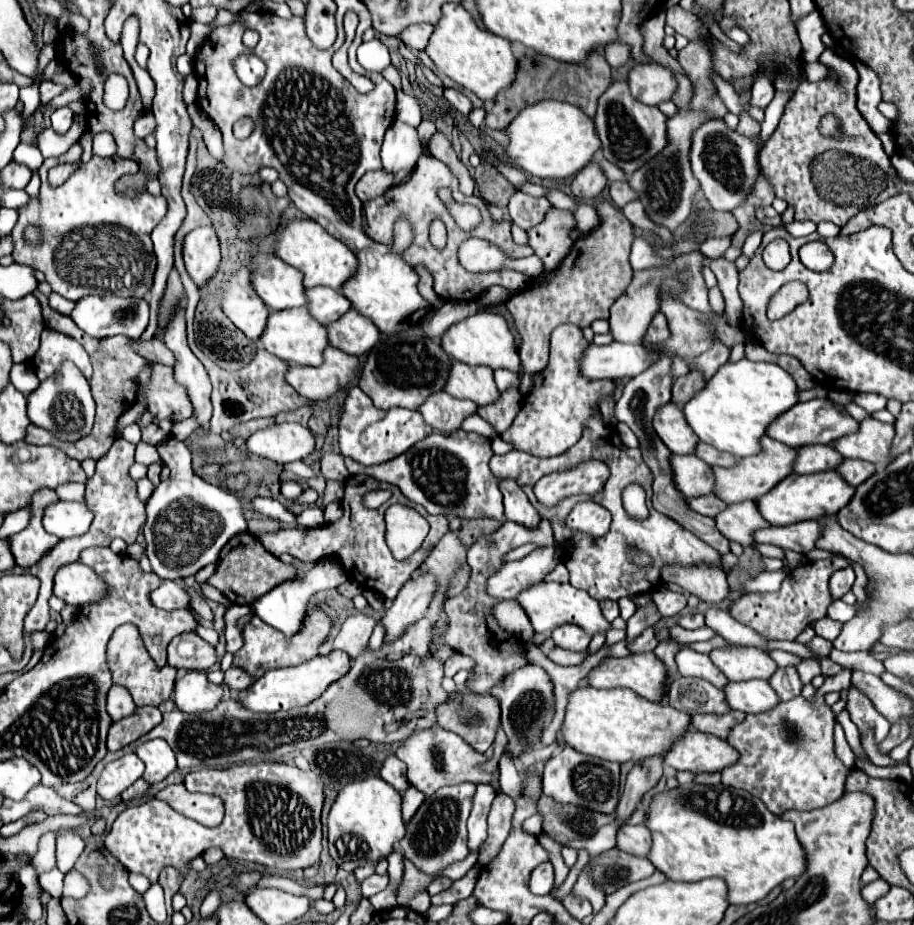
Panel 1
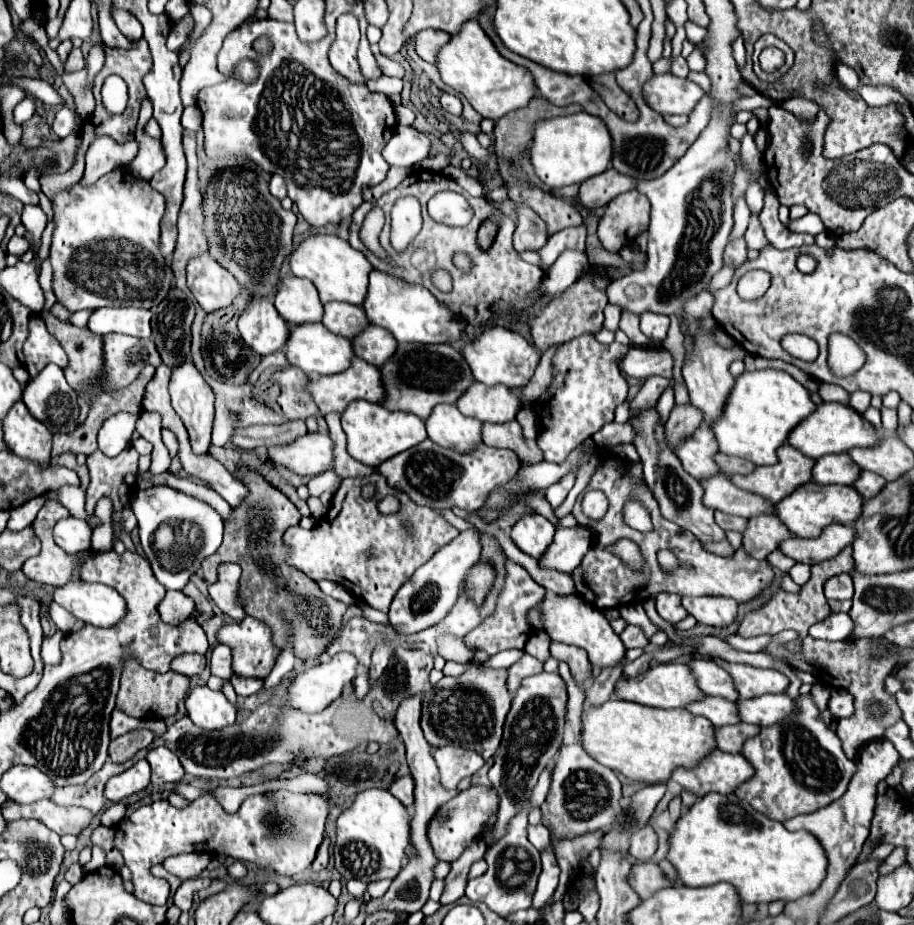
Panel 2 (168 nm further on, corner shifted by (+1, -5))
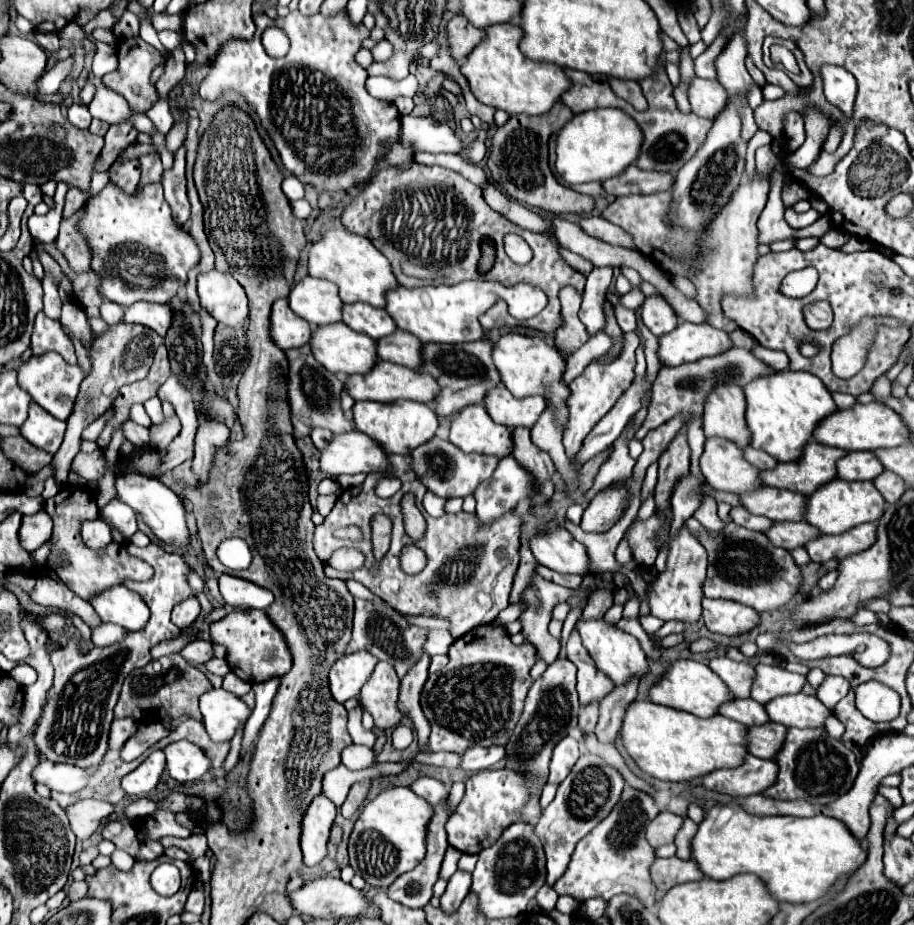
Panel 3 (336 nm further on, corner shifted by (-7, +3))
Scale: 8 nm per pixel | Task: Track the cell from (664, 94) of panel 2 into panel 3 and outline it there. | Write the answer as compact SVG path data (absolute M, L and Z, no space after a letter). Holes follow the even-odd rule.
M694 78L694 82L690 84L688 98L690 98L692 112L702 118L708 118L708 120L714 120L728 104L726 90L716 80Z

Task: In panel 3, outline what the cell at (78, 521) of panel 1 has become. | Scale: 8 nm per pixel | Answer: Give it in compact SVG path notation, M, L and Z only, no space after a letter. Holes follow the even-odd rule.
M102 518L88 520L86 524L82 524L82 538L84 538L84 544L92 550L102 550L114 540L110 526Z

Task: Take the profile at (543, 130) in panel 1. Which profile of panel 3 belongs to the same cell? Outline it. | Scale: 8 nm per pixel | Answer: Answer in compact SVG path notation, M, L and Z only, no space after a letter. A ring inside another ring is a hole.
M598 108L576 114L558 134L556 172L572 186L584 182L604 182L620 176L636 162L642 142L642 128L618 108Z

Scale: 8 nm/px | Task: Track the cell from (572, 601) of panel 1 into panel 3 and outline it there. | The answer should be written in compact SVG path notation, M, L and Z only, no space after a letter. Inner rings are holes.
M602 618L600 620L582 620L582 622L578 622L576 630L580 632L582 644L588 650L590 658L594 660L596 668L600 672L604 672L616 686L622 686L622 684L630 682L632 678L644 678L644 674L648 672L646 654L642 652L638 640L634 640L634 636L618 630L612 624L606 624Z

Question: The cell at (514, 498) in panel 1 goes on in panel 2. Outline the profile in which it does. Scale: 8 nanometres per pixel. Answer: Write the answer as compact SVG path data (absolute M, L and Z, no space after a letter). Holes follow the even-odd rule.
M526 514L512 526L510 536L522 552L530 554L532 558L538 558L542 556L542 552L546 552L554 532L556 528L548 518L540 514Z

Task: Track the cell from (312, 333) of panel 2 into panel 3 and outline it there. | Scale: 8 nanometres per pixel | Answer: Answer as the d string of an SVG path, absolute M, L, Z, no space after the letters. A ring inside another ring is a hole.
M344 322L338 324L328 324L328 326L320 326L310 340L312 346L312 354L314 358L330 372L338 374L368 374L376 362L378 362L378 352L376 352L376 340L372 340L370 336L356 332L352 328L348 328Z

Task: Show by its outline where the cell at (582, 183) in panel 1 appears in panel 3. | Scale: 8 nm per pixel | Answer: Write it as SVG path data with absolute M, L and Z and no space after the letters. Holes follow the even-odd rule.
M630 166L622 176L602 182L602 186L610 196L654 194L654 192L670 190L674 186L674 176L666 172L646 172L640 170L638 166Z

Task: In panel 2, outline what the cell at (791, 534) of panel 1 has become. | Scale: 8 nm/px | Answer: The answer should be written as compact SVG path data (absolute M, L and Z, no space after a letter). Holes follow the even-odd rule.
M830 524L826 526L818 538L788 538L780 542L780 550L794 558L796 562L816 564L822 560L828 560L830 556L836 556L846 544L852 544L854 530L852 526L844 524Z

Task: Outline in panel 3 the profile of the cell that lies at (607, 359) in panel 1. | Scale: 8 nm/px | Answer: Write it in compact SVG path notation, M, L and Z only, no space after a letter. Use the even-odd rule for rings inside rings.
M680 322L674 332L668 332L660 338L658 358L664 366L676 366L706 356L718 356L732 346L734 344L724 330L712 328L710 324Z

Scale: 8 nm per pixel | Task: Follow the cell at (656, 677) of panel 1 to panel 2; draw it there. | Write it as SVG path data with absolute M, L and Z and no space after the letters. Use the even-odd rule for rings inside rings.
M682 662L656 664L636 678L620 678L614 686L614 694L620 700L630 700L630 702L638 702L638 704L644 704L644 706L666 708L666 710L668 708L684 708L686 704L704 696L704 692L696 686L690 668Z

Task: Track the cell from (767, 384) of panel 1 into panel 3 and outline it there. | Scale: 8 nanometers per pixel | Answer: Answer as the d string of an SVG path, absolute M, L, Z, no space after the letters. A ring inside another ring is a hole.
M776 372L746 384L746 422L752 430L752 448L770 452L778 462L794 462L802 456L816 426L838 408L832 392L814 374L806 372Z

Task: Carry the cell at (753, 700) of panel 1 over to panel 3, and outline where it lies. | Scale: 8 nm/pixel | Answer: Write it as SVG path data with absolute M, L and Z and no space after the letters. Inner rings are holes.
M804 692L774 698L766 704L766 712L772 722L788 728L824 728L826 718L832 714L832 710L828 710L816 696L808 696Z

